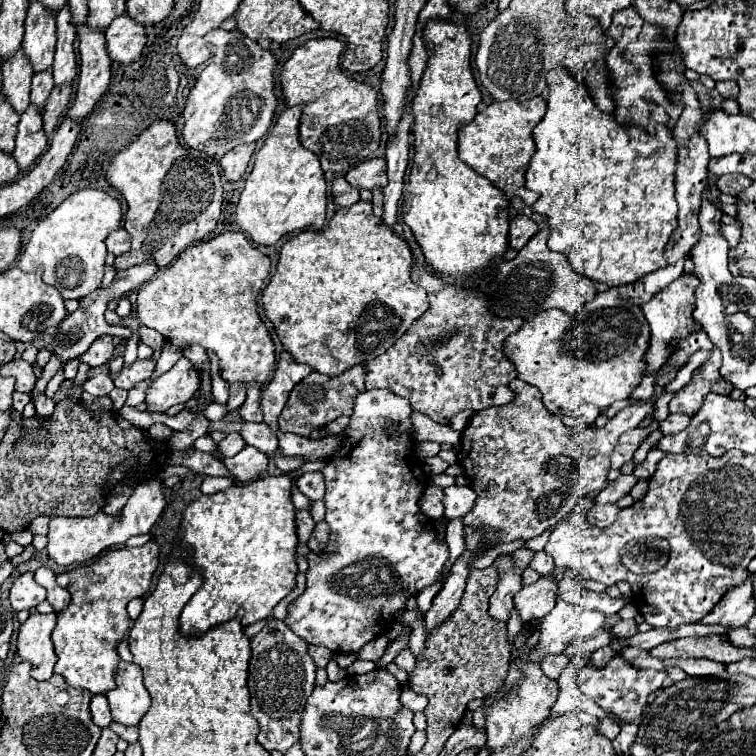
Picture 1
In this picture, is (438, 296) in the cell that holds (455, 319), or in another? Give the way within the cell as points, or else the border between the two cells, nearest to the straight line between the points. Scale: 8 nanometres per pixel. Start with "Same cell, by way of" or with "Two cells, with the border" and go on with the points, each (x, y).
Same cell, by way of (450, 307)

